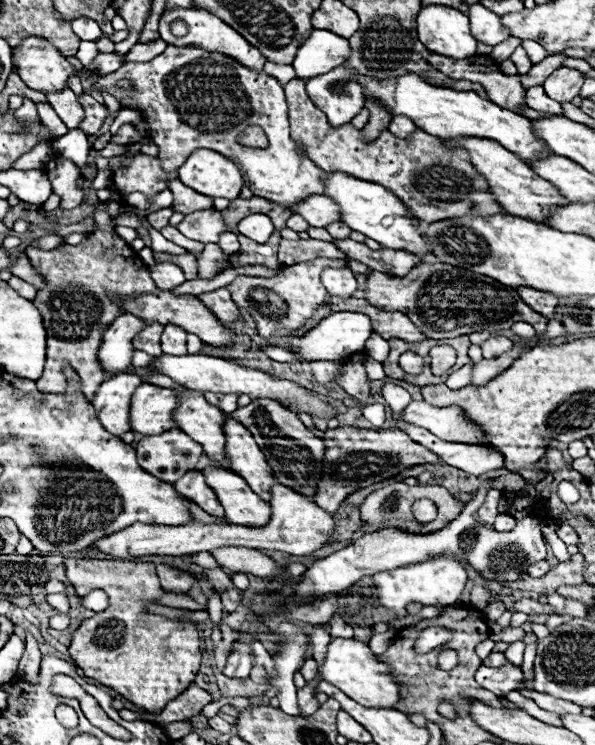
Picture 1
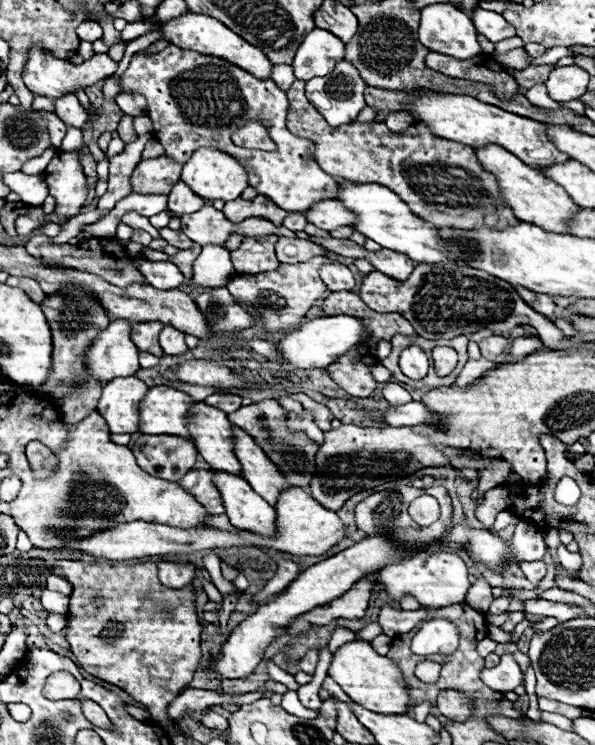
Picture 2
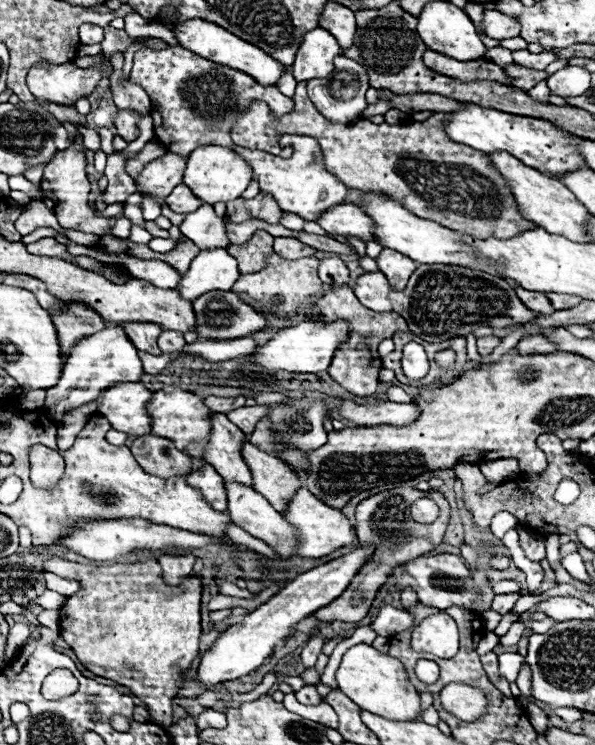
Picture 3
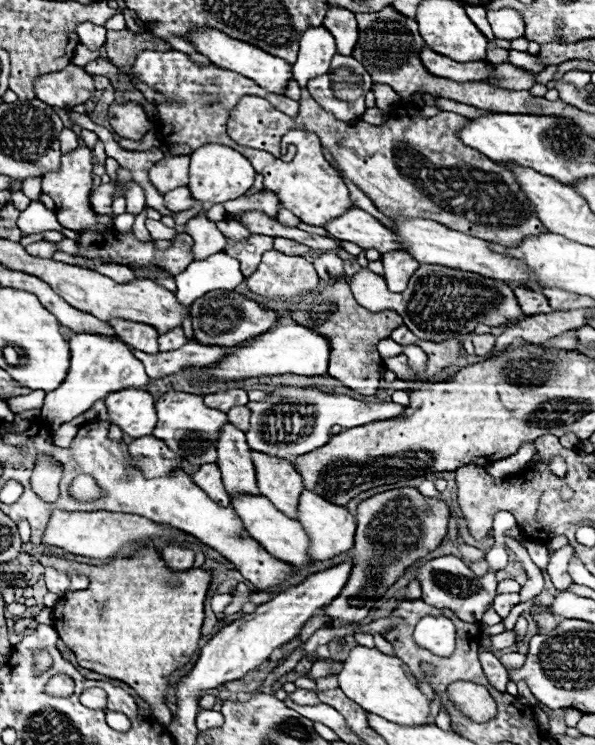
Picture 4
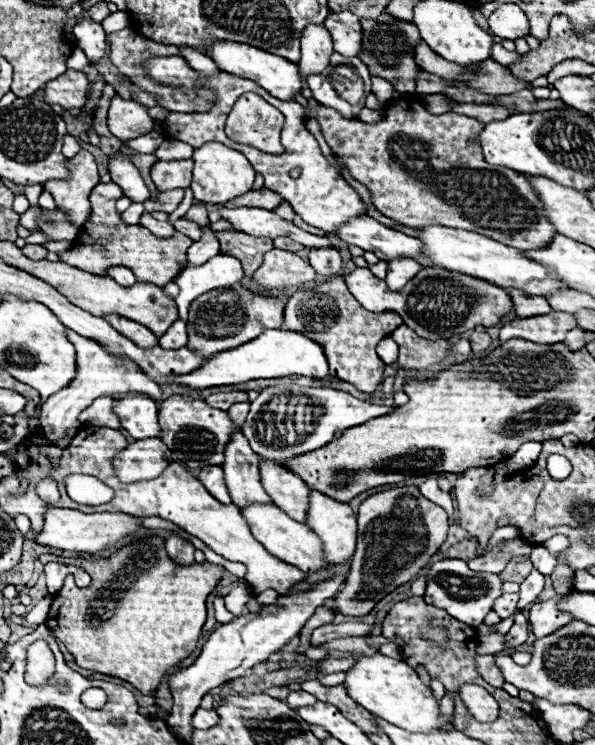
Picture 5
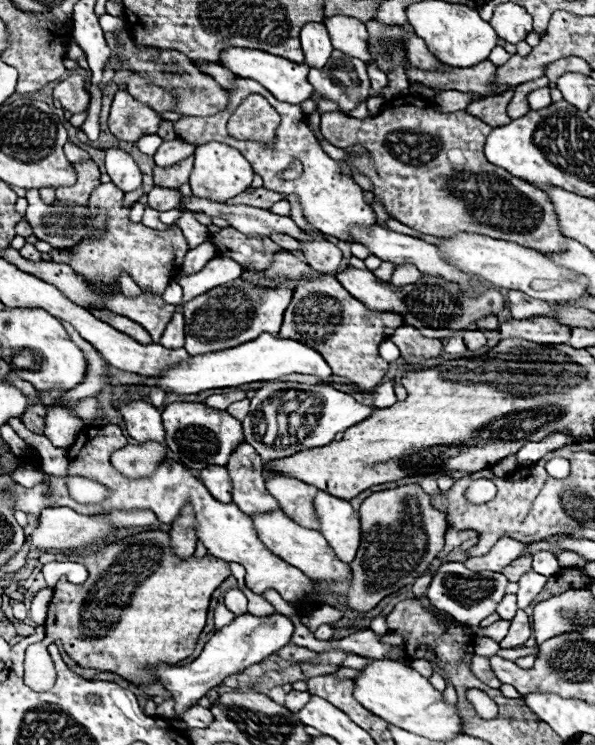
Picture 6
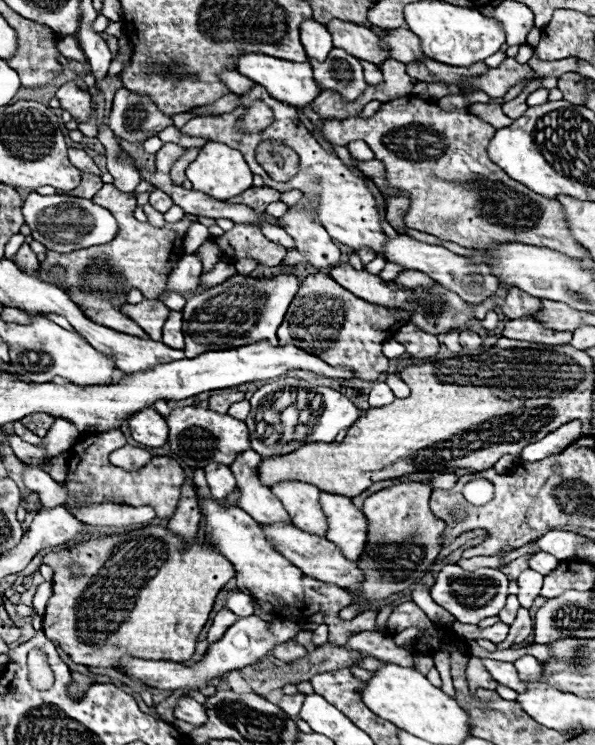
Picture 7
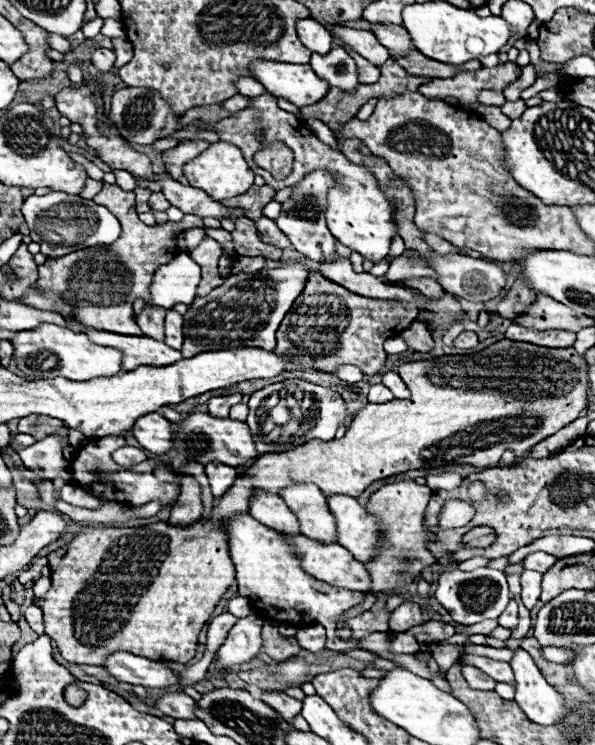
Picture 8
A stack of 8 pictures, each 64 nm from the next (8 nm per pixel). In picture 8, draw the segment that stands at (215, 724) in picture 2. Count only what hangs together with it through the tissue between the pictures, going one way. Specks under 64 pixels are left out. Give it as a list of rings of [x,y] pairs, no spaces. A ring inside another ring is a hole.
[[[164,692],[156,702],[154,708],[158,708],[164,716],[172,716],[176,720],[194,720],[196,704],[190,696],[184,692]]]

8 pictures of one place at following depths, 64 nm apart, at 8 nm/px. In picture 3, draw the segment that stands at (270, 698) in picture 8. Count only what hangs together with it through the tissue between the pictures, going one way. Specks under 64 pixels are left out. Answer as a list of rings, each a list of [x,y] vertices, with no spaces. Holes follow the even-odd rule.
[[[304,686],[304,688],[300,688],[294,694],[296,694],[296,700],[302,702],[302,704],[306,704],[306,706],[316,706],[316,704],[322,702],[320,694],[316,692],[316,686]]]

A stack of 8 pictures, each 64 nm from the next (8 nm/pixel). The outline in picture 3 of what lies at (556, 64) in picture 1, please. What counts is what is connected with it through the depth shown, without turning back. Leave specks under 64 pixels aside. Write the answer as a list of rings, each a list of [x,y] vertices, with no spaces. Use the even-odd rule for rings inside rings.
[[[516,64],[508,66],[508,68],[502,68],[504,74],[510,78],[510,84],[516,86],[516,88],[524,88],[524,90],[530,90],[534,88],[540,80],[546,80],[546,72],[540,70],[530,70],[530,68],[520,68]]]

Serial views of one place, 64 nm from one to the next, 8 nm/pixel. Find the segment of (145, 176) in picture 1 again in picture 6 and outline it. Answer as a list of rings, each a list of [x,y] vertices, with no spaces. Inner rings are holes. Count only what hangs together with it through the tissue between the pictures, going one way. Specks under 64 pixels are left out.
[[[188,156],[182,162],[174,164],[172,168],[166,168],[166,170],[156,166],[154,168],[154,184],[162,186],[162,188],[180,188],[182,184],[188,182],[192,164],[194,164],[194,156]]]

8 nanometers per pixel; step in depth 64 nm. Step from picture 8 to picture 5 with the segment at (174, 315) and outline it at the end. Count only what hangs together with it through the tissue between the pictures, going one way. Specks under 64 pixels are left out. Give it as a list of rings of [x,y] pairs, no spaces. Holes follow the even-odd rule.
[[[178,318],[158,342],[160,342],[160,348],[168,348],[168,350],[176,350],[176,348],[186,346],[186,324],[184,324],[184,320]]]

